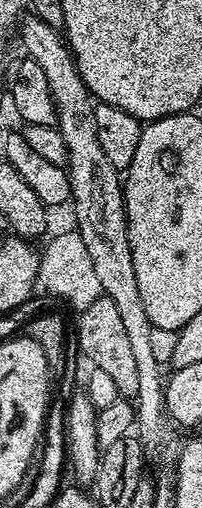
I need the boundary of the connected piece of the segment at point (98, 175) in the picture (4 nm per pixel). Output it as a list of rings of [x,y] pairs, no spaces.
[[[36,16],[22,17],[19,35],[25,45],[24,53],[39,68],[43,68],[47,85],[51,88],[53,103],[57,109],[57,130],[62,134],[67,148],[67,169],[71,180],[71,207],[77,217],[75,230],[81,234],[91,256],[92,265],[104,297],[115,300],[115,308],[123,319],[135,364],[139,371],[139,392],[135,399],[135,426],[150,451],[157,450],[157,458],[163,465],[172,467],[179,453],[178,431],[171,425],[165,411],[165,382],[161,378],[162,363],[157,362],[151,350],[151,336],[155,327],[149,323],[147,308],[143,308],[143,295],[139,292],[139,280],[135,280],[135,260],[131,260],[129,224],[125,221],[125,191],[122,175],[111,164],[103,144],[99,144],[99,128],[95,128],[97,102],[93,93],[83,84],[79,68],[73,63],[68,43],[62,33],[52,30]]]

